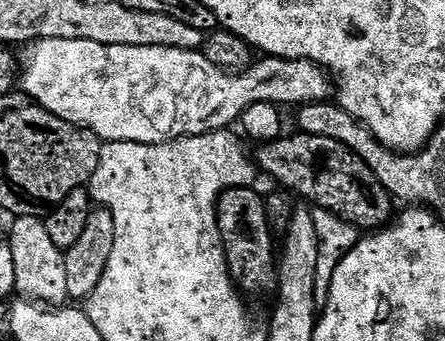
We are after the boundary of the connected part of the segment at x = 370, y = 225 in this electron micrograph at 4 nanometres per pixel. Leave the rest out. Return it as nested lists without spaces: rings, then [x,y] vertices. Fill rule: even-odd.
[[[296,131],[293,137],[281,135],[275,141],[266,141],[254,153],[254,161],[259,172],[272,173],[276,165],[284,170],[277,175],[277,186],[291,191],[293,194],[301,193],[309,197],[315,208],[325,209],[338,215],[344,221],[349,221],[361,231],[376,231],[389,224],[388,203],[390,196],[387,188],[376,181],[374,171],[366,165],[350,147],[341,141],[329,137],[320,137],[316,133]]]

